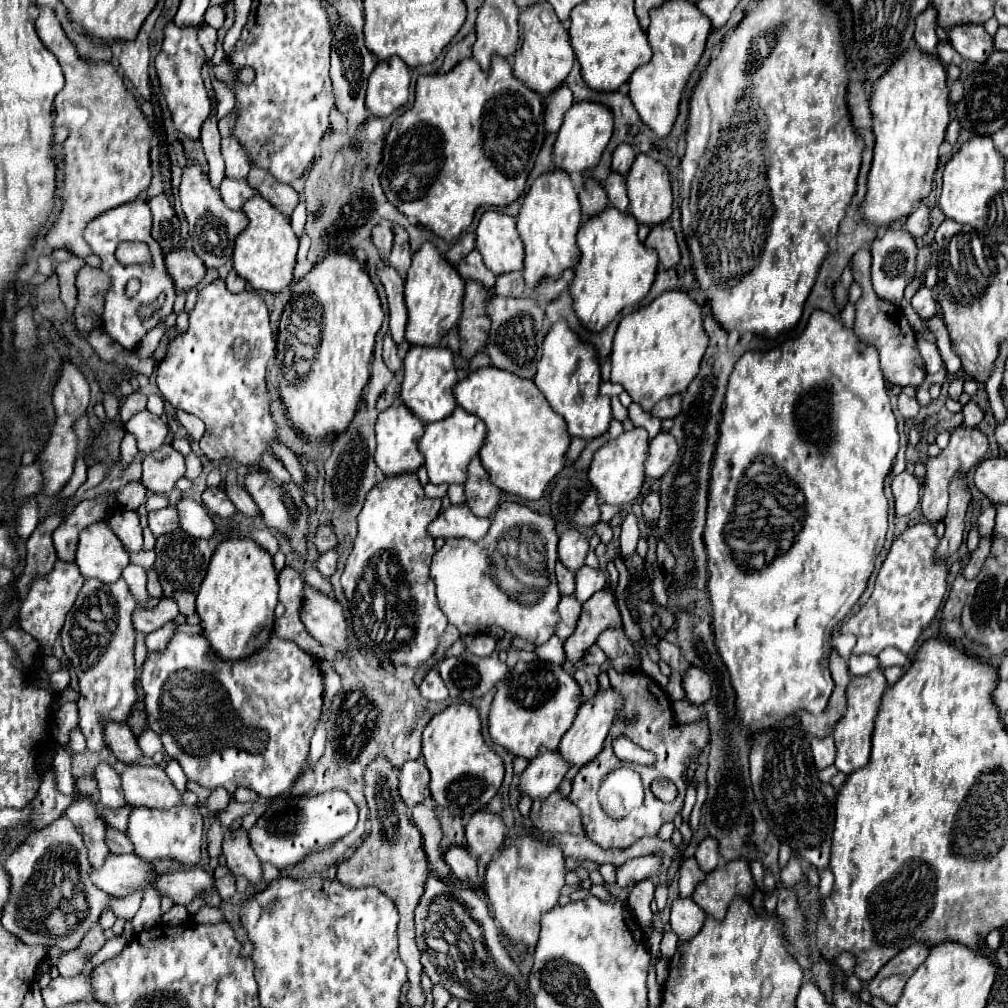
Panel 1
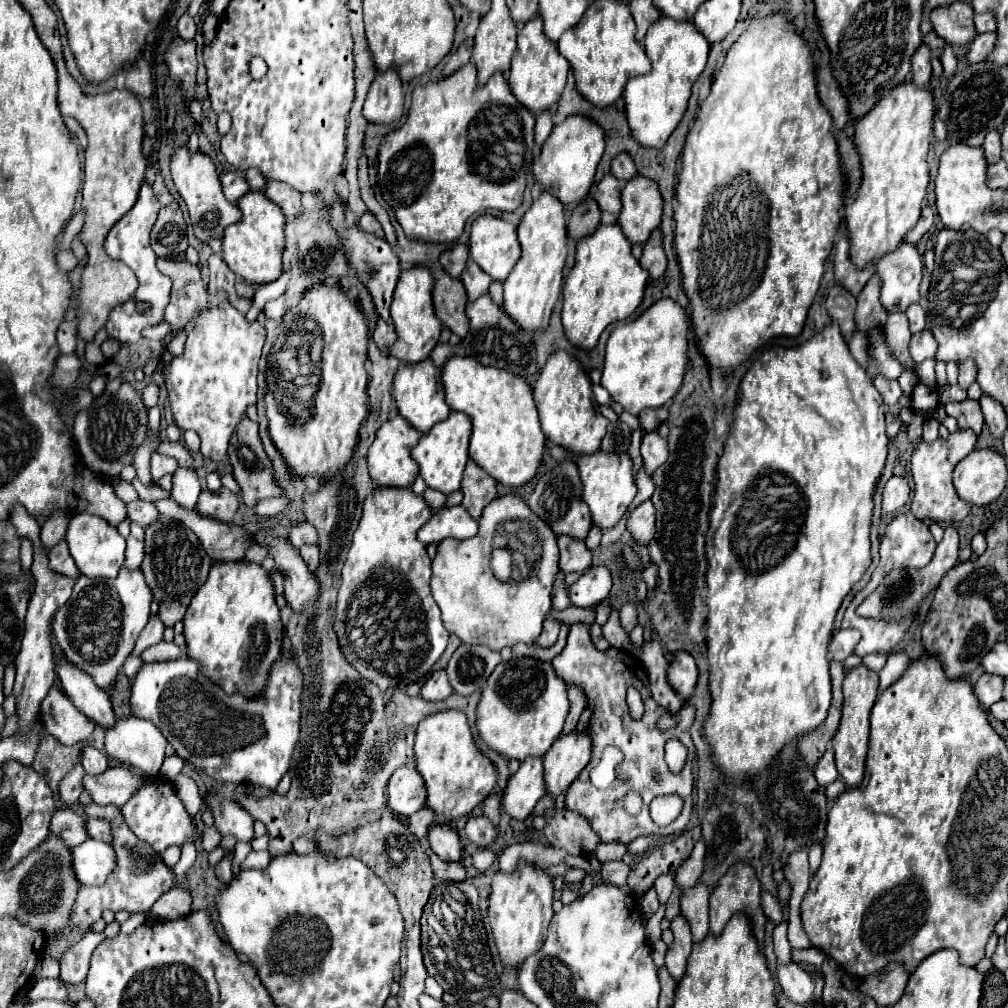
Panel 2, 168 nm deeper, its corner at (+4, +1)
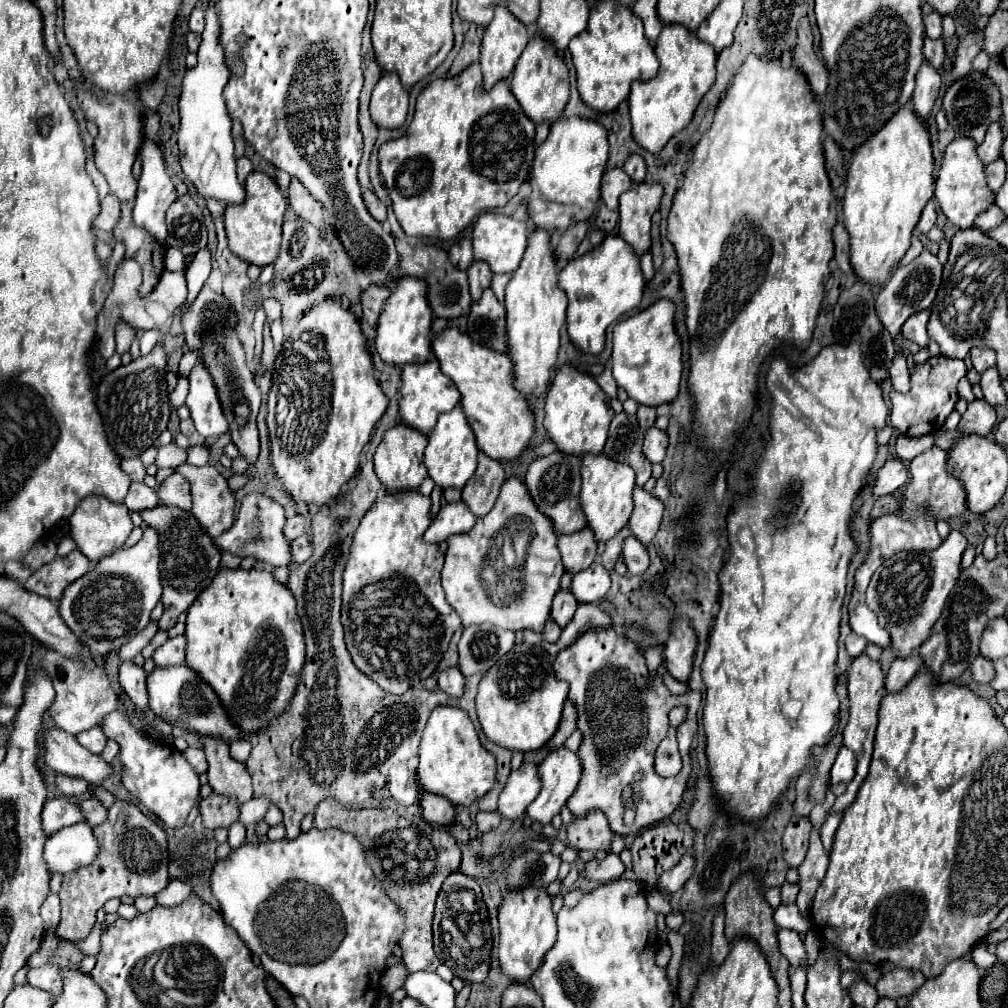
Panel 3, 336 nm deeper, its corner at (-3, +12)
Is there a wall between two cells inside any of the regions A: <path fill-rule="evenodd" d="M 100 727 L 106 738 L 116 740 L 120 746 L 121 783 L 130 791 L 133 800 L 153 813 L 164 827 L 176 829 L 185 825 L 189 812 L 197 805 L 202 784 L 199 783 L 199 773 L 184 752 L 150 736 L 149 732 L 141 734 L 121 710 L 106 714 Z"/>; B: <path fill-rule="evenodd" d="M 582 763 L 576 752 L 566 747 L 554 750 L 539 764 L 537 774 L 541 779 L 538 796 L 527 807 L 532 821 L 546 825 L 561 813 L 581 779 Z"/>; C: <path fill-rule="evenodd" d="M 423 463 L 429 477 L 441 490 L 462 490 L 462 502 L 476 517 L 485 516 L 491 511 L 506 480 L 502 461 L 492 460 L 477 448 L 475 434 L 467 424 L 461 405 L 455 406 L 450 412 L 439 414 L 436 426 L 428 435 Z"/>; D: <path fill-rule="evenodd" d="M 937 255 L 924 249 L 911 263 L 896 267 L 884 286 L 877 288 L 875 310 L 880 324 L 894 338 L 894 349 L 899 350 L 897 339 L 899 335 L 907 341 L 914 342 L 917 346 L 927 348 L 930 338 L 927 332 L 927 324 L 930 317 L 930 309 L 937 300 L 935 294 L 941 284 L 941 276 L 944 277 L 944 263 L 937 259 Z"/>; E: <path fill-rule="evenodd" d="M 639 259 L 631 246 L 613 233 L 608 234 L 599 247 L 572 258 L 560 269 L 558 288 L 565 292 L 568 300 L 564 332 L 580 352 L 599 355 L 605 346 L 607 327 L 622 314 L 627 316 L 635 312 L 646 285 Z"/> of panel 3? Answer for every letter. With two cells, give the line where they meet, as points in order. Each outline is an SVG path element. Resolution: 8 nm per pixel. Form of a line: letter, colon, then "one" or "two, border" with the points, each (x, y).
A: one
B: one
C: two, border (480, 452), (477, 455), (477, 464), (474, 472), (462, 489)
D: two, border (929, 309), (916, 311), (912, 314), (902, 324), (902, 334)
E: one

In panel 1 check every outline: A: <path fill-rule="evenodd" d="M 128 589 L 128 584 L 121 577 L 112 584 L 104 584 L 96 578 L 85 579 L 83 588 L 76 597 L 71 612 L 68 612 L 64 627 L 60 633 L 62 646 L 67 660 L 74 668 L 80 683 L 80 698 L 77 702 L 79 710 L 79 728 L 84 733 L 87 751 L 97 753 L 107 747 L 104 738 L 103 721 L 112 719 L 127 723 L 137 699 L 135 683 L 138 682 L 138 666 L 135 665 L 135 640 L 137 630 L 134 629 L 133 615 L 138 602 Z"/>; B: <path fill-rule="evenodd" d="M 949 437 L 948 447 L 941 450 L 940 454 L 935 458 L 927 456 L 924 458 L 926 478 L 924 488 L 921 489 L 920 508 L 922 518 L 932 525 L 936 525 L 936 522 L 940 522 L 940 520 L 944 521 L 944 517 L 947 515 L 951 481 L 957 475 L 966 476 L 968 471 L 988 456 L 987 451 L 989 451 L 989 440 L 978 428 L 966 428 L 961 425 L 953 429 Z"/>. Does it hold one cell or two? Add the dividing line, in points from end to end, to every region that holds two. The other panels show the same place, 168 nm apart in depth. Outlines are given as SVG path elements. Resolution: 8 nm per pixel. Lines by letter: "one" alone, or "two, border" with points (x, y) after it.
A: one
B: one

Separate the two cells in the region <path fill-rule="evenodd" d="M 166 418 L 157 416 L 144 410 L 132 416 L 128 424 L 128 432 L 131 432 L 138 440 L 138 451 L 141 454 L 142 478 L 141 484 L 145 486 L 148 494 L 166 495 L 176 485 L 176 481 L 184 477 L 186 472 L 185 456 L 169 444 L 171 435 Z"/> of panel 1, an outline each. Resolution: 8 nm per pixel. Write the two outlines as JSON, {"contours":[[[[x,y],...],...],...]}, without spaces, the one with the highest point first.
{"contours":[[[[149,410],[138,412],[132,416],[128,424],[128,432],[131,432],[138,440],[138,451],[142,457],[149,456],[170,440],[168,425],[164,416],[157,416]]],[[[169,440],[158,450],[141,459],[141,484],[148,494],[166,495],[184,477],[185,456],[169,444]]]]}

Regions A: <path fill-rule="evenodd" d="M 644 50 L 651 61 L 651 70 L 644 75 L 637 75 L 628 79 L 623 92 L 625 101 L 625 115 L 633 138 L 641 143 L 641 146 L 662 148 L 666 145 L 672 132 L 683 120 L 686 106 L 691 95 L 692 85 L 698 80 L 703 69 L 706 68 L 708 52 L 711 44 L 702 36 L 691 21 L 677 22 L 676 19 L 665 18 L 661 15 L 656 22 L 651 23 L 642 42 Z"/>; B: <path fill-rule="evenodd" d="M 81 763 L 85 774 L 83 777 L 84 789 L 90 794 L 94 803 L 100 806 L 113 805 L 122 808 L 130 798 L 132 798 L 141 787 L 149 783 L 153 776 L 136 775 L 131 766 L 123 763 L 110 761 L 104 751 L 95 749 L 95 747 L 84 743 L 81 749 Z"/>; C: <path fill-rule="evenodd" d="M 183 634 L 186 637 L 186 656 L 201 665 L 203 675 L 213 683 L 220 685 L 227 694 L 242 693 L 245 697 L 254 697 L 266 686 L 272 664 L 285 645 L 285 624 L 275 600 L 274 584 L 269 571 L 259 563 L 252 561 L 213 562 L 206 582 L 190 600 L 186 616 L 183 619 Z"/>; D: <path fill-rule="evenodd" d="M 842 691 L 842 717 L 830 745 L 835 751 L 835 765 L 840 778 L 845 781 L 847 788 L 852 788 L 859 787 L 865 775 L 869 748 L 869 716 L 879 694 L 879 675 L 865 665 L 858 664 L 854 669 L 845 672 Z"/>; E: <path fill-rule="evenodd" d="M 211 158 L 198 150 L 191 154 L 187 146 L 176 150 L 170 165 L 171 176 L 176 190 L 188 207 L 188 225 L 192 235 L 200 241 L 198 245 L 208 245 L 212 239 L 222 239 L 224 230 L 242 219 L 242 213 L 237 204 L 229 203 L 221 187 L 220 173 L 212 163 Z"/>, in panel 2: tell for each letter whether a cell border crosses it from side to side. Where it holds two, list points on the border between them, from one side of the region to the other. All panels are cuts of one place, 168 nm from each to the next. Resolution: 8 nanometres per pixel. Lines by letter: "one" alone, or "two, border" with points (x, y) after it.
A: one
B: two, border (112, 764), (100, 774), (85, 774)
C: one
D: one
E: one

